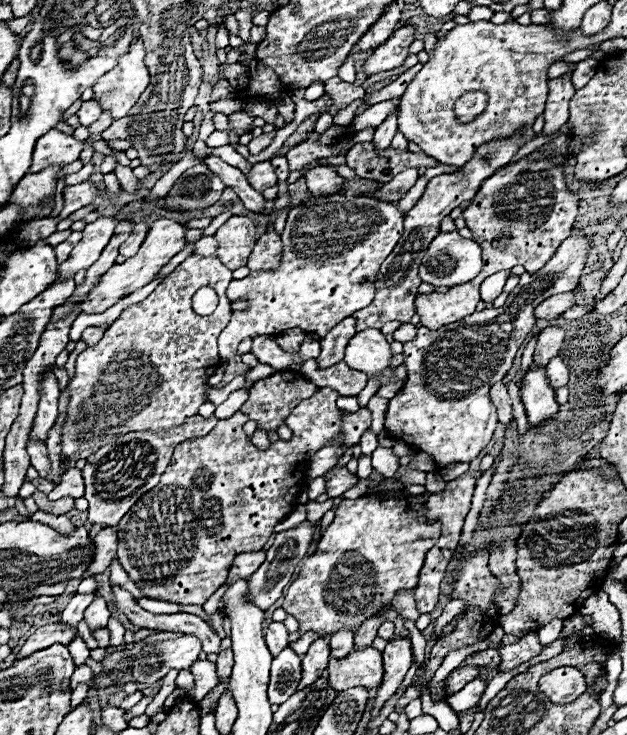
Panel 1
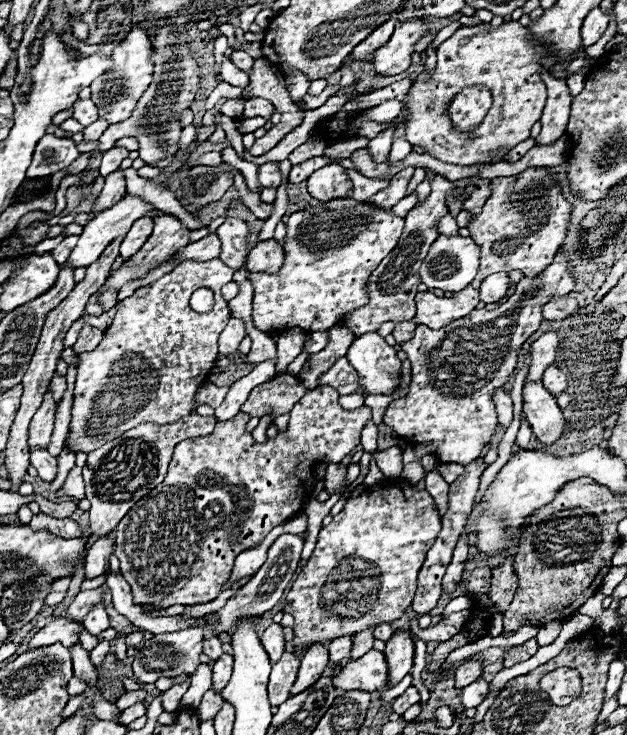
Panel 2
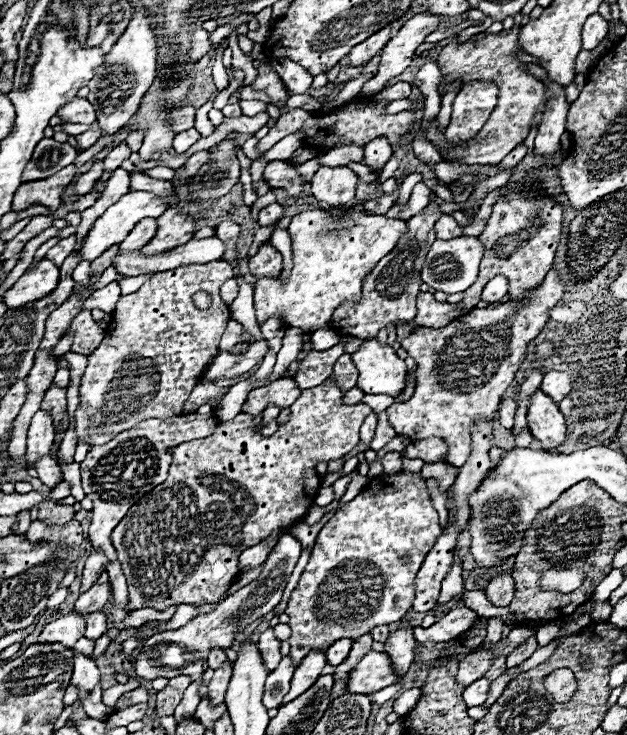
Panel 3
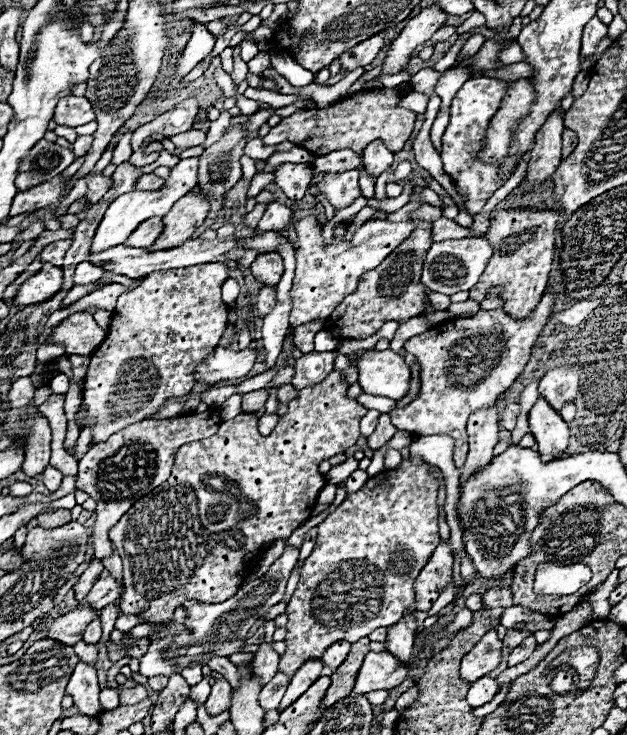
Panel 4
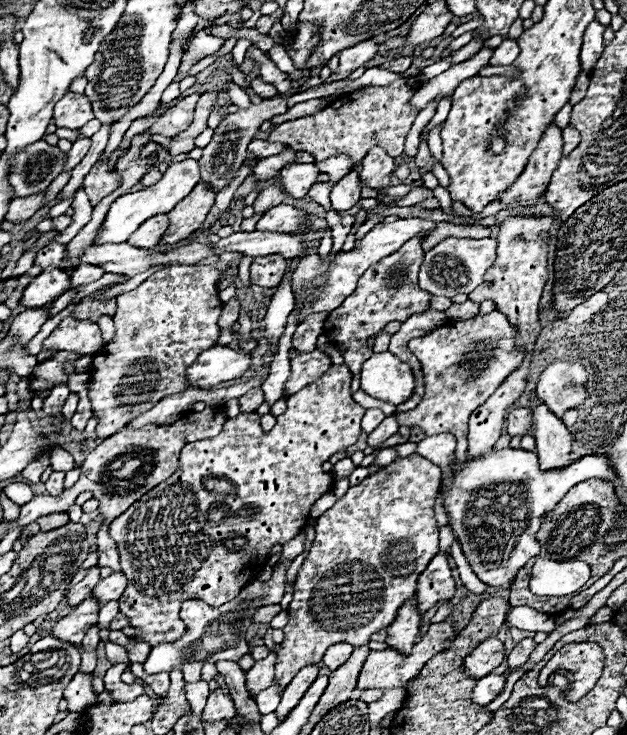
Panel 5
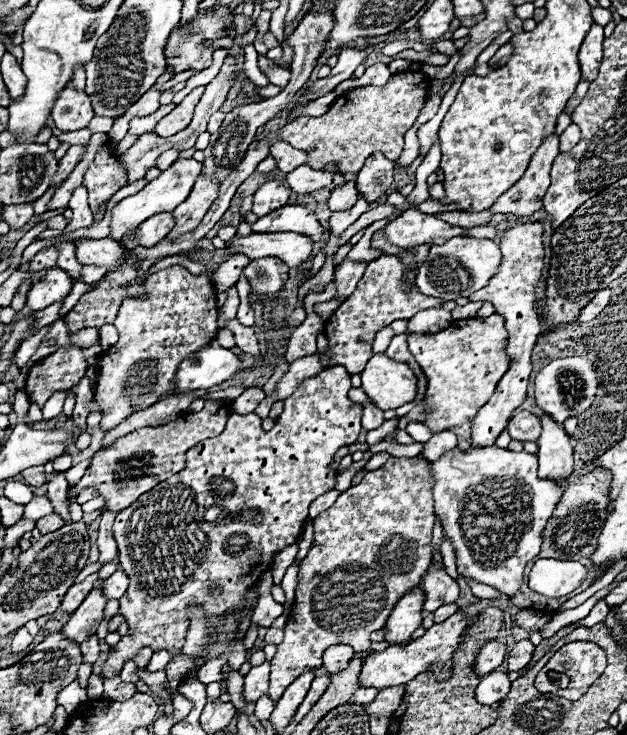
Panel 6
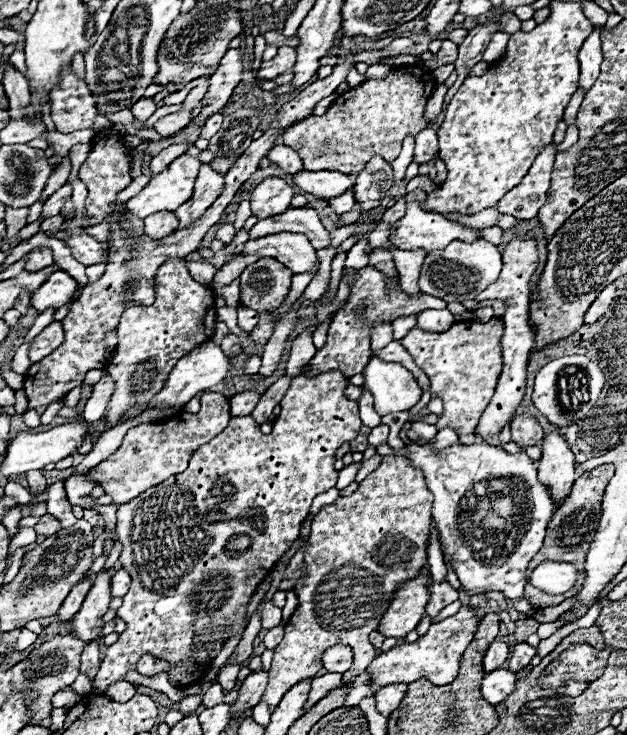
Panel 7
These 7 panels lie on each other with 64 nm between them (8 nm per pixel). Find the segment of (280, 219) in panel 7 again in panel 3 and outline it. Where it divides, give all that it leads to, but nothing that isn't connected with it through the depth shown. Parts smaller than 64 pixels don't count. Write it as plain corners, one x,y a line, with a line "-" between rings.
270,204
258,212
260,226
270,226
270,224
278,222
280,218
284,218
284,208
280,204

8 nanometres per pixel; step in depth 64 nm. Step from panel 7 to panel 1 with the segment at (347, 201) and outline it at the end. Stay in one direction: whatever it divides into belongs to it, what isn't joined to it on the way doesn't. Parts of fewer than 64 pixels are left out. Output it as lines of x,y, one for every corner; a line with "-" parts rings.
316,166
304,172
308,190
314,196
328,196
328,192
342,192
344,178
338,176
330,166

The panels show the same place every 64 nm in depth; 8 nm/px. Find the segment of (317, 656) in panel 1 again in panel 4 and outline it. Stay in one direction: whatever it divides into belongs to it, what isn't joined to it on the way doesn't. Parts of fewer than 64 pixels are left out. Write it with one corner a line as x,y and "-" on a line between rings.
310,658
310,660
306,660
306,662
296,670
296,674
292,676
290,686
288,686
288,690
286,690
286,694
284,694
282,702
280,702
280,708
278,708
280,712
282,712
284,708
288,708
288,704
292,704
292,700
298,700
298,696
300,696
302,692
306,692
306,688
310,688
316,678
320,678
322,666
324,666
324,664
322,664
320,658

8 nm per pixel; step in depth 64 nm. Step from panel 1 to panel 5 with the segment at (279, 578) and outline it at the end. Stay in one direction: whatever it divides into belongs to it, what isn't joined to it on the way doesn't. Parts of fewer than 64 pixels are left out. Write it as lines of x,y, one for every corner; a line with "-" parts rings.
282,560
280,564
274,566
270,580
266,580
266,582
252,580
252,584
244,586
234,600
230,600
218,608
208,606
202,600
184,600
182,610
180,610
180,618
186,624
184,636
172,644
162,642
158,646
152,646
152,650
144,662
144,672
160,674
160,672
170,672
174,668
180,668
186,682
198,682
200,680
198,666
202,668
202,664
218,662
218,660
234,660
236,662
240,656
244,656
248,652
248,644
238,644
238,642
246,638
246,632
252,624
252,616
256,614
256,610
266,604
280,604
280,600
286,592
286,570
290,568
290,564
292,564
292,560

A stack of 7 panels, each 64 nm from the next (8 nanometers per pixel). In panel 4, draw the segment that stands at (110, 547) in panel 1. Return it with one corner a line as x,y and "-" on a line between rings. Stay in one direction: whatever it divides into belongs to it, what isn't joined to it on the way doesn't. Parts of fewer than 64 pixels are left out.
92,558
90,564
88,564
88,568
84,570
84,574
80,576
78,584
74,586
74,590
76,590
76,600
84,600
84,596
90,592
92,584
100,578
100,572
102,572
102,570
104,570
102,560
100,560
100,558

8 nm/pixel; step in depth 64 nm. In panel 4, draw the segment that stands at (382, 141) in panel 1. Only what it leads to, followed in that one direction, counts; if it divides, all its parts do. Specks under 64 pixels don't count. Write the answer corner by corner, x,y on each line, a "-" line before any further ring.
374,140
364,148
362,158
364,158
364,168
368,170
368,174
378,178
392,164
394,154
384,146
382,140

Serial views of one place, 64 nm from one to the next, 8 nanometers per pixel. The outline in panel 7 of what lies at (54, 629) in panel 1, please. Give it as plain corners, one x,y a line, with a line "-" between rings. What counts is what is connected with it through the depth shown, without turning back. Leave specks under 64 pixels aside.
116,568
108,572
98,572
98,578
94,580
88,596
84,598
80,610
72,618
72,636
88,642
88,640
98,640
100,638
100,628
104,626
102,616
108,610
108,604
112,600
110,596
110,576
116,572

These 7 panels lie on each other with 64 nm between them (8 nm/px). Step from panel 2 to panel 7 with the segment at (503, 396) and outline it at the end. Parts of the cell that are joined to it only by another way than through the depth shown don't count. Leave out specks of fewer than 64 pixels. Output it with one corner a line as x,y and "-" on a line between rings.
516,414
514,420
510,422
512,426
512,440
518,442
522,448
526,446
538,446
540,440
544,438
542,426
534,416
528,414

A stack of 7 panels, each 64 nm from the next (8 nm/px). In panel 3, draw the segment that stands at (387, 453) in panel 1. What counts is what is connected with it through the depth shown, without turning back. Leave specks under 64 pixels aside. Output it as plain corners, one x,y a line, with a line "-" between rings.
388,452
382,456
384,474
398,474
402,470
402,454
400,452

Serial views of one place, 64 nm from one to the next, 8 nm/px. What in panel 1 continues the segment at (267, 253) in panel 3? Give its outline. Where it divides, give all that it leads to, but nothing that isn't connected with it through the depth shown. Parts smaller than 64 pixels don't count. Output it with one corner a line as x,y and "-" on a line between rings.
270,230
256,240
256,246
246,266
250,270
264,270
264,268
276,268
278,262
280,262
280,234
276,230

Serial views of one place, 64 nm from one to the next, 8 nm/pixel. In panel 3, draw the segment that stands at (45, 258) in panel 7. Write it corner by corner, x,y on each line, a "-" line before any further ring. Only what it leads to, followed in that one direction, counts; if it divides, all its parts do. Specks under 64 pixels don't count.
68,236
68,238
60,240
54,248
50,248
46,256
48,256
56,266
60,266
60,264
70,256
70,252
74,250
74,244
76,244
76,236

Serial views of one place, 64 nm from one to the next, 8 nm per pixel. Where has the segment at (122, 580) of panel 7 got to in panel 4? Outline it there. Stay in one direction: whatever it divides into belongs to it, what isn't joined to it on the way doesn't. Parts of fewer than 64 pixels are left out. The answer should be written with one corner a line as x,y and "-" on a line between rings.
108,576
108,578
100,578
80,604
86,604
96,612
100,612
104,606
116,602
118,598
120,598
120,584
112,576

